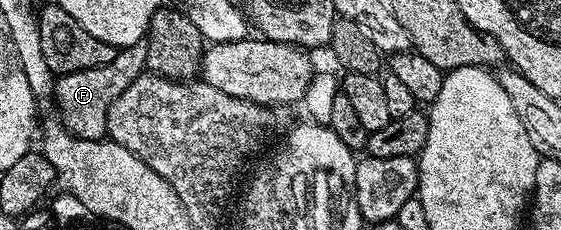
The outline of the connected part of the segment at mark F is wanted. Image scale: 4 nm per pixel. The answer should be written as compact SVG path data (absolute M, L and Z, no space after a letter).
M145 42L137 43L131 47L123 47L115 54L114 59L108 65L96 69L84 69L76 73L57 76L54 85L53 102L58 102L60 122L71 135L81 139L105 140L108 132L108 109L136 77L140 77L146 71L146 58L148 49Z

